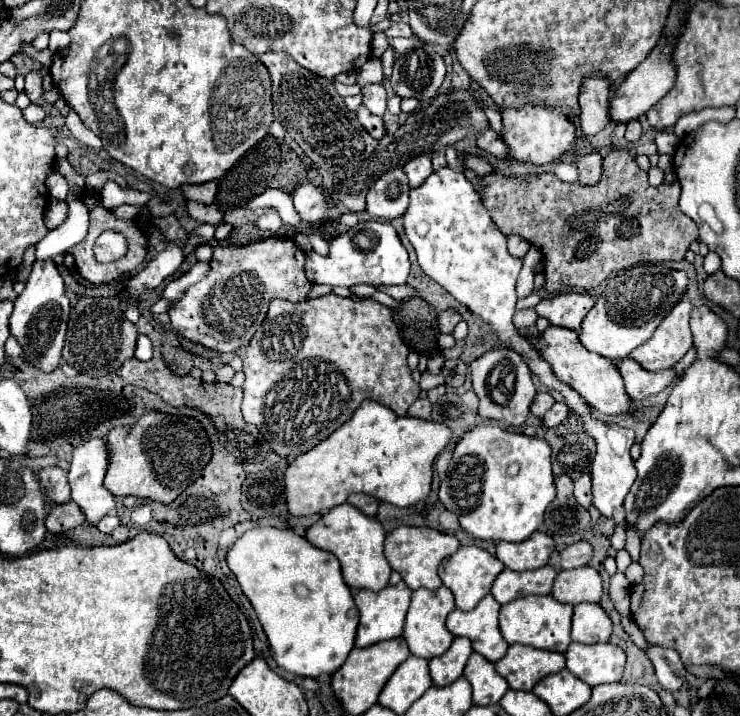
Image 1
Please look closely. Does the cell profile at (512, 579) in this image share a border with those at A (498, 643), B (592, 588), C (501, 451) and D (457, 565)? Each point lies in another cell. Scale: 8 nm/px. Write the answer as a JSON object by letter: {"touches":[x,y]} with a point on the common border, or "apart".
{"A":{"touches":[495,598]},"B":{"touches":[553,583]},"C":"apart","D":{"touches":[495,579]}}

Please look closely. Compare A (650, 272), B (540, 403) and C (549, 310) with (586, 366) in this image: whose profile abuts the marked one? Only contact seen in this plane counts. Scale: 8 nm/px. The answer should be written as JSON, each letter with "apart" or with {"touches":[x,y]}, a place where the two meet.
{"A":{"touches":[593,351]},"B":"apart","C":{"touches":[564,327]}}

